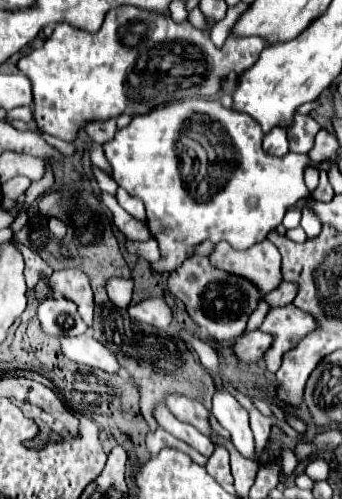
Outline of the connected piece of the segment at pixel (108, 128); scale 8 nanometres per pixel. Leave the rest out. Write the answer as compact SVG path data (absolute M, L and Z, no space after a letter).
M105 120L105 122L89 122L89 126L85 126L85 132L87 136L95 142L95 144L107 144L113 140L115 132L117 132L117 126L115 126L115 120Z

